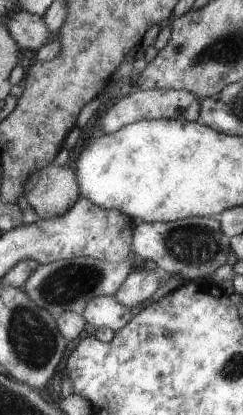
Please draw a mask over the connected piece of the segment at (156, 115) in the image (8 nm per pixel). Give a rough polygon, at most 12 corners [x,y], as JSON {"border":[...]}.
{"border":[[133,89],[100,120],[107,134],[140,120],[198,122],[186,90]]}

